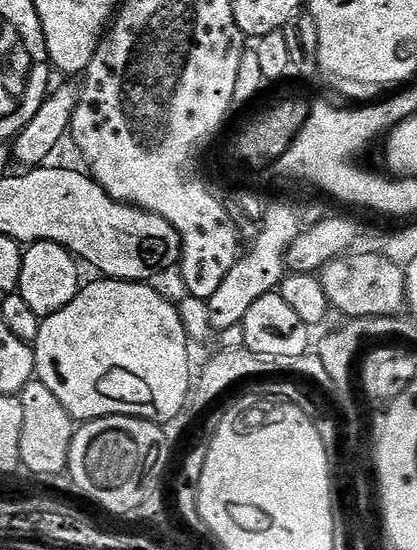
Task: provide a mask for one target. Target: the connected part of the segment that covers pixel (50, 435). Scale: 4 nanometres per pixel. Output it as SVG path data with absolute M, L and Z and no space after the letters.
M36 380L28 382L19 395L23 404L23 424L19 436L19 452L22 467L33 474L61 474L69 468L71 440L75 429L75 419L59 404L55 392L47 384Z

